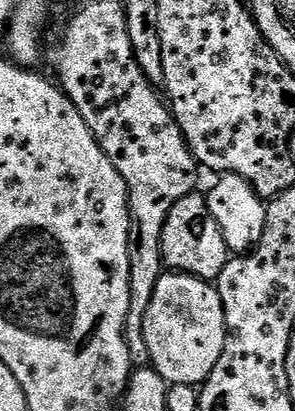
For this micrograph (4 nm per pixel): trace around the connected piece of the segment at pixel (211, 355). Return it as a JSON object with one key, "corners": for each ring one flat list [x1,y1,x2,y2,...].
{"corners":[[167,271,156,282,152,302,148,302,148,314,144,318,144,342,148,342,150,364,154,371,166,379,167,385,193,384,201,386,212,374,226,341,226,315,224,302,220,302,217,287,199,276,189,276,187,272]]}

